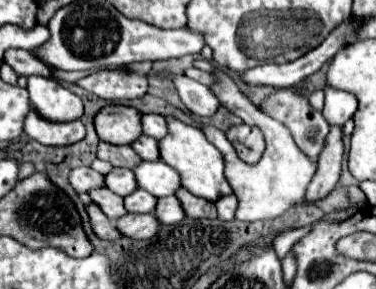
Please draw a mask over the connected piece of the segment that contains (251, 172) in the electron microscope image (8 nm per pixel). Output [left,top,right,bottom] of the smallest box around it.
[201,71,315,221]

